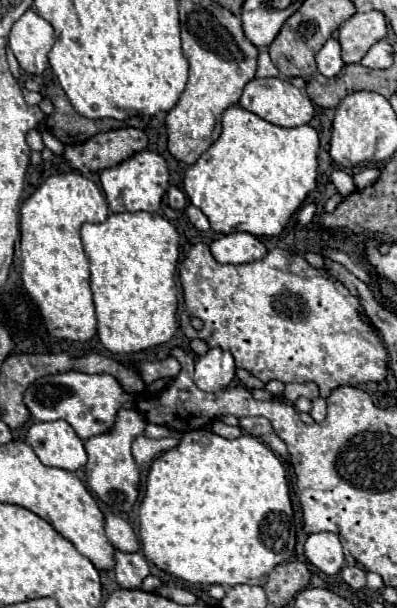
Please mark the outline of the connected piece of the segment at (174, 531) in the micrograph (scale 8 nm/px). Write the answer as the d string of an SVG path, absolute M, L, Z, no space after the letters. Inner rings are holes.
M188 431L180 443L162 453L150 467L146 495L139 505L142 553L158 569L188 583L259 585L280 563L294 555L296 527L286 469L274 451L252 435L224 439L210 431Z

